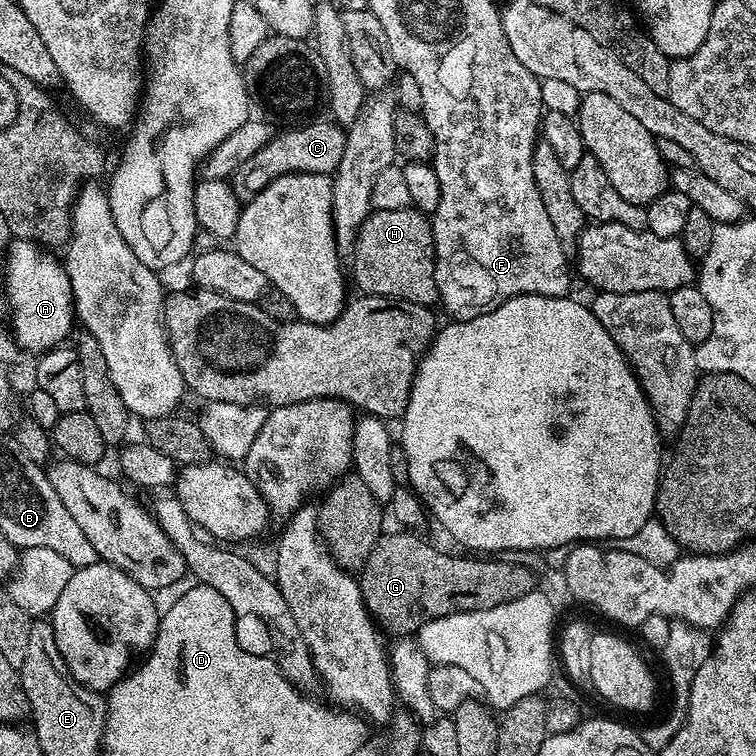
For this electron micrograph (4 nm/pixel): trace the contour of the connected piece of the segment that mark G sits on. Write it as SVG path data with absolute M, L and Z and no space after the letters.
M408 530L385 531L374 542L370 558L366 558L364 567L358 573L360 593L369 616L385 633L393 632L393 637L408 638L419 633L426 622L459 612L477 612L487 608L506 606L523 596L533 595L536 576L524 564L515 564L512 558L477 558L472 554L451 556L448 552L439 552L432 544L419 540L419 535Z

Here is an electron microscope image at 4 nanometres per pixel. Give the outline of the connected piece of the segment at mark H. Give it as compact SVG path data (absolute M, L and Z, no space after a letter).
M409 206L402 210L373 210L368 213L366 222L362 222L362 226L356 235L356 244L352 248L350 257L352 263L352 272L350 268L350 276L356 279L356 284L361 293L370 296L388 296L391 300L405 300L406 302L414 302L415 304L423 304L432 306L437 303L440 291L436 285L436 251L434 250L434 238L432 237L432 222L425 213L417 212L415 208Z

